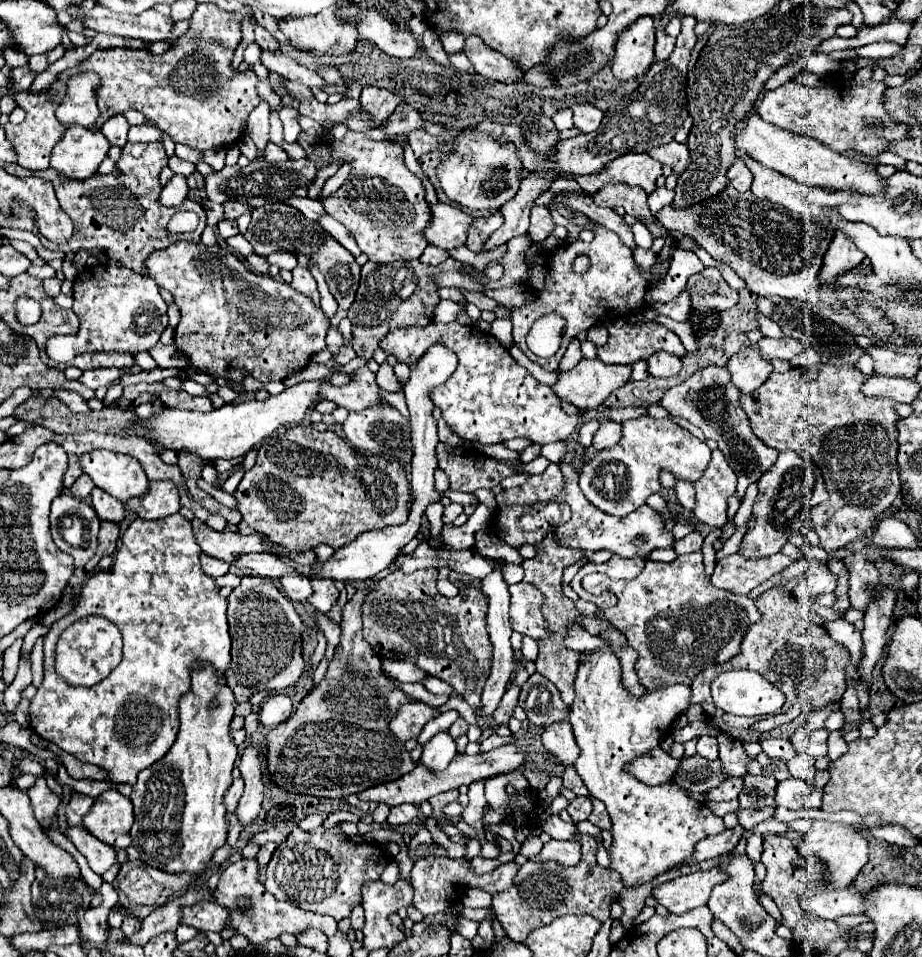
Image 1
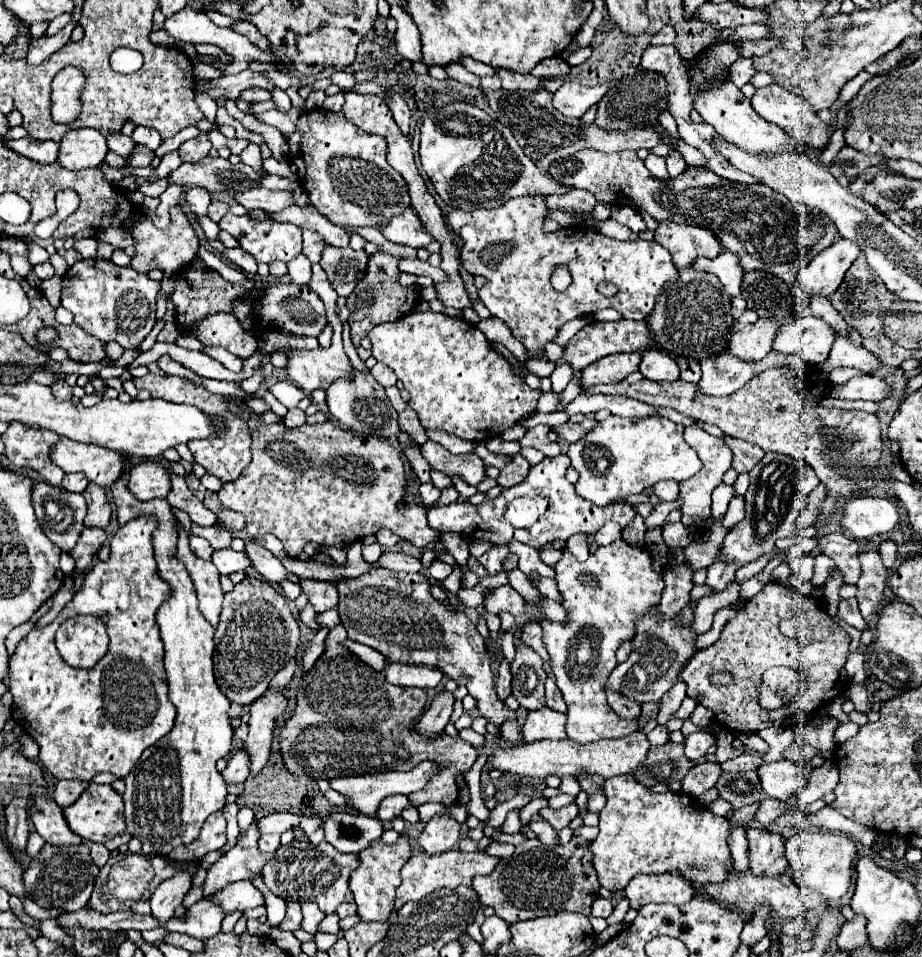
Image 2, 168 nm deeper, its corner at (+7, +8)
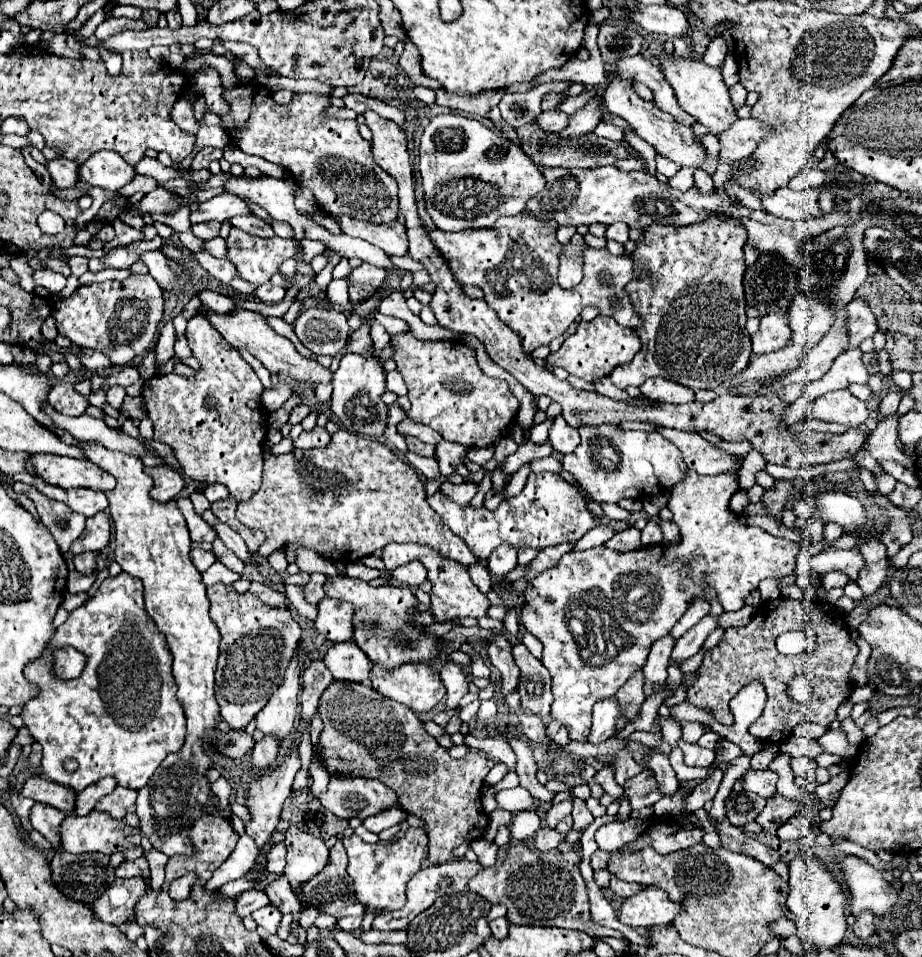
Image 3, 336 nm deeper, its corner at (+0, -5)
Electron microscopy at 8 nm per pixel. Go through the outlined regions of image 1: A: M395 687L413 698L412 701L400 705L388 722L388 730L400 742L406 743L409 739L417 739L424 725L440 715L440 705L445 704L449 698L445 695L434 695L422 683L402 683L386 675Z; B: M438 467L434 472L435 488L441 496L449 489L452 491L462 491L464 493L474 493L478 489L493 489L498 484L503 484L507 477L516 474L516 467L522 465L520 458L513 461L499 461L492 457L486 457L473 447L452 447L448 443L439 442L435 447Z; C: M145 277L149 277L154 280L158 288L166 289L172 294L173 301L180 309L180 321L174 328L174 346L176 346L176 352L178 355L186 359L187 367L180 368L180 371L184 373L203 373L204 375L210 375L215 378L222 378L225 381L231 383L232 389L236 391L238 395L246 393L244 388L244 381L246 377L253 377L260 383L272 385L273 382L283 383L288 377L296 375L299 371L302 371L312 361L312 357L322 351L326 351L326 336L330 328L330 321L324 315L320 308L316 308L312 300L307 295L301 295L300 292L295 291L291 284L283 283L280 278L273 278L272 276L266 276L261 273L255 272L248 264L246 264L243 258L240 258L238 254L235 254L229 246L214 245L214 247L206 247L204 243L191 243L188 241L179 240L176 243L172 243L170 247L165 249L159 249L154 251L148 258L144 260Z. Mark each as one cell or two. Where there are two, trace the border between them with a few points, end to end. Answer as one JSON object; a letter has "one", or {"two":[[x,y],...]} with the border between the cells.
{"A":{"two":[[413,700],[419,699],[432,705],[439,705]]},"B":{"two":[[439,465],[447,475],[451,488]]},"C":"one"}

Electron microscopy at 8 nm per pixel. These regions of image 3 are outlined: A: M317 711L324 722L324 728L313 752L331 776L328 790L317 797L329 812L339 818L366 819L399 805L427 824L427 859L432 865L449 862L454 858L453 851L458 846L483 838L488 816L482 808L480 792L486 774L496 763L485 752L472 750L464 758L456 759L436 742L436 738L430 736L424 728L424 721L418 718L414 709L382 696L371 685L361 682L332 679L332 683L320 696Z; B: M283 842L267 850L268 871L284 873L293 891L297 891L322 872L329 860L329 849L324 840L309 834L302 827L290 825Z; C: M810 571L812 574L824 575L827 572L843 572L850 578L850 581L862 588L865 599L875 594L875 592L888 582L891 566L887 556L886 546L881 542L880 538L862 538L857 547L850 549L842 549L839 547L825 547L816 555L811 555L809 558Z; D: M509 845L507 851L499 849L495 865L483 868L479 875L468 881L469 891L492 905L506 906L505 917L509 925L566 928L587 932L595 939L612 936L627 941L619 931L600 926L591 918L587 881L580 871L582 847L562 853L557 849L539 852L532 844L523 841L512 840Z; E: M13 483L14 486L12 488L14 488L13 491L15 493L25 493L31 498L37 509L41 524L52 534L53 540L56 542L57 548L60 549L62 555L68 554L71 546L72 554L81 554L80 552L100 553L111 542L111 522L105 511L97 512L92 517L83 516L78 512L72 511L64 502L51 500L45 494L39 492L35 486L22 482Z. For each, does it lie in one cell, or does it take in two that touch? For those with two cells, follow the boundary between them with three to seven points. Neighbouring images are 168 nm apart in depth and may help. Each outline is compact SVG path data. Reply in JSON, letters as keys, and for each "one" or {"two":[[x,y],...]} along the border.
{"A":{"two":[[331,777],[334,775],[351,775],[379,779],[395,792],[398,796],[399,804]]},"B":{"two":[[283,842],[286,849],[283,872]]},"C":{"two":[[858,546],[863,565],[856,582]]},"D":"one","E":{"two":[[87,517],[84,522],[83,531],[72,545]]}}

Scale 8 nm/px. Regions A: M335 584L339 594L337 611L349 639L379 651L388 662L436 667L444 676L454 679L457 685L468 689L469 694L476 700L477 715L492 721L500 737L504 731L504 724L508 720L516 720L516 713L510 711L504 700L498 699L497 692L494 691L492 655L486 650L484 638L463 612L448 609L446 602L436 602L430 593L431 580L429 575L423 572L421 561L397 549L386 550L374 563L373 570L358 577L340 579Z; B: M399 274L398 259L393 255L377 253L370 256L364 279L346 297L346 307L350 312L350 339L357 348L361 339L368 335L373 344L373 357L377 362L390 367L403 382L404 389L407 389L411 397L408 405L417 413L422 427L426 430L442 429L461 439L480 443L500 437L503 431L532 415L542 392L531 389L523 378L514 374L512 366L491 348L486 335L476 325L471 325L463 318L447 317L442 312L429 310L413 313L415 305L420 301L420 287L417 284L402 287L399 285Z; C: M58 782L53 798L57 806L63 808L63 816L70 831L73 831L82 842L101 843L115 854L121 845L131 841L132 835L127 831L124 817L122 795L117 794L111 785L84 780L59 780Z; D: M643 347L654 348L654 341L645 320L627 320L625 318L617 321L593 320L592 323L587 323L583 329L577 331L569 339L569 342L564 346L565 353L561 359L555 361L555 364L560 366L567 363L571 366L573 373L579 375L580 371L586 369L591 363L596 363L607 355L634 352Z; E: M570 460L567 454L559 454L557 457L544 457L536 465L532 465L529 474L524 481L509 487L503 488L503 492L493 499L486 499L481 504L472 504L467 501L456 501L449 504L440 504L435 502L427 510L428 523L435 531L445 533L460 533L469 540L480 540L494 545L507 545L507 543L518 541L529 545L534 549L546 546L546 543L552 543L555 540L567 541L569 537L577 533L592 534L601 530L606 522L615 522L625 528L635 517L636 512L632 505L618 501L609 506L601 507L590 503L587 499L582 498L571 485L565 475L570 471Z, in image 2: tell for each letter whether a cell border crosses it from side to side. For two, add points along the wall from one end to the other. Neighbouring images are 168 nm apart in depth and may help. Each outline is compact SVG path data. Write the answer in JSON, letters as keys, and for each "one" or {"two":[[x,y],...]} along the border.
{"A":{"two":[[374,568],[398,571],[422,572]]},"B":{"two":[[411,312],[403,314],[398,318],[378,323],[368,334]]},"C":{"two":[[89,781],[80,795],[63,808]]},"D":"one","E":"one"}

